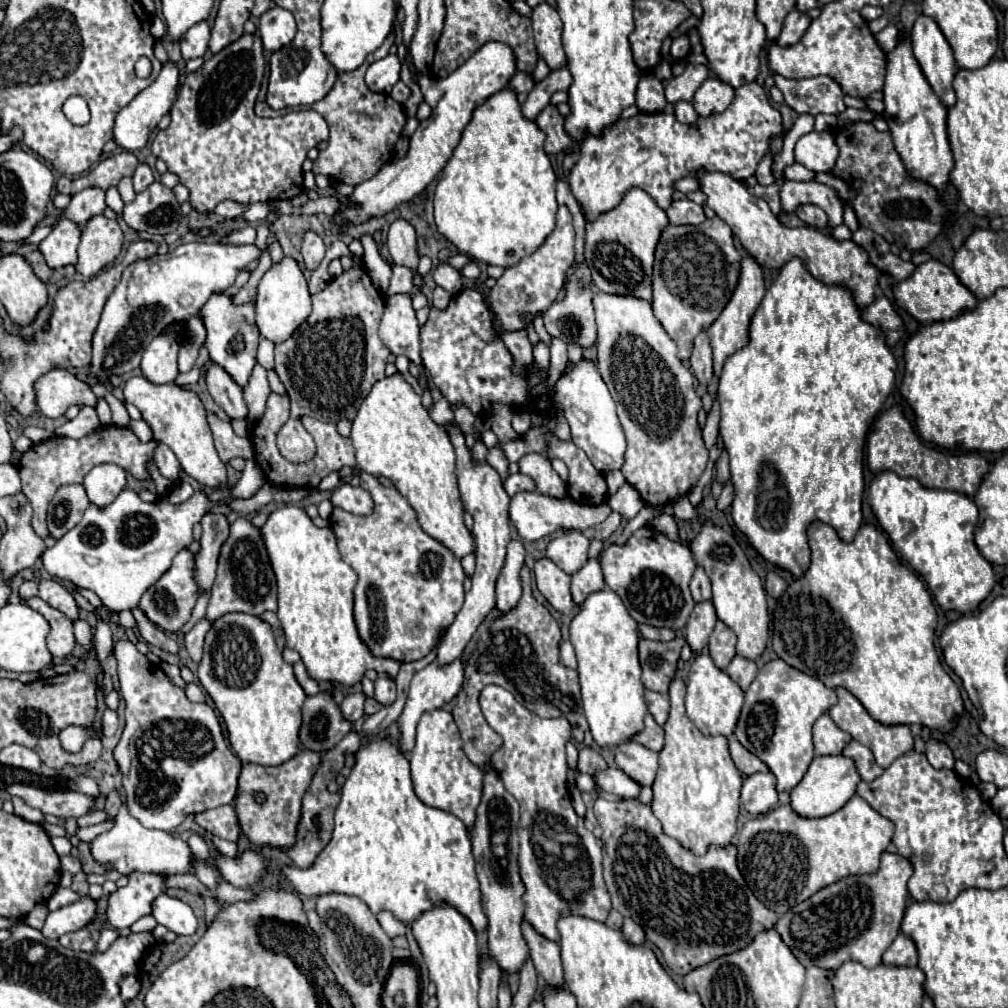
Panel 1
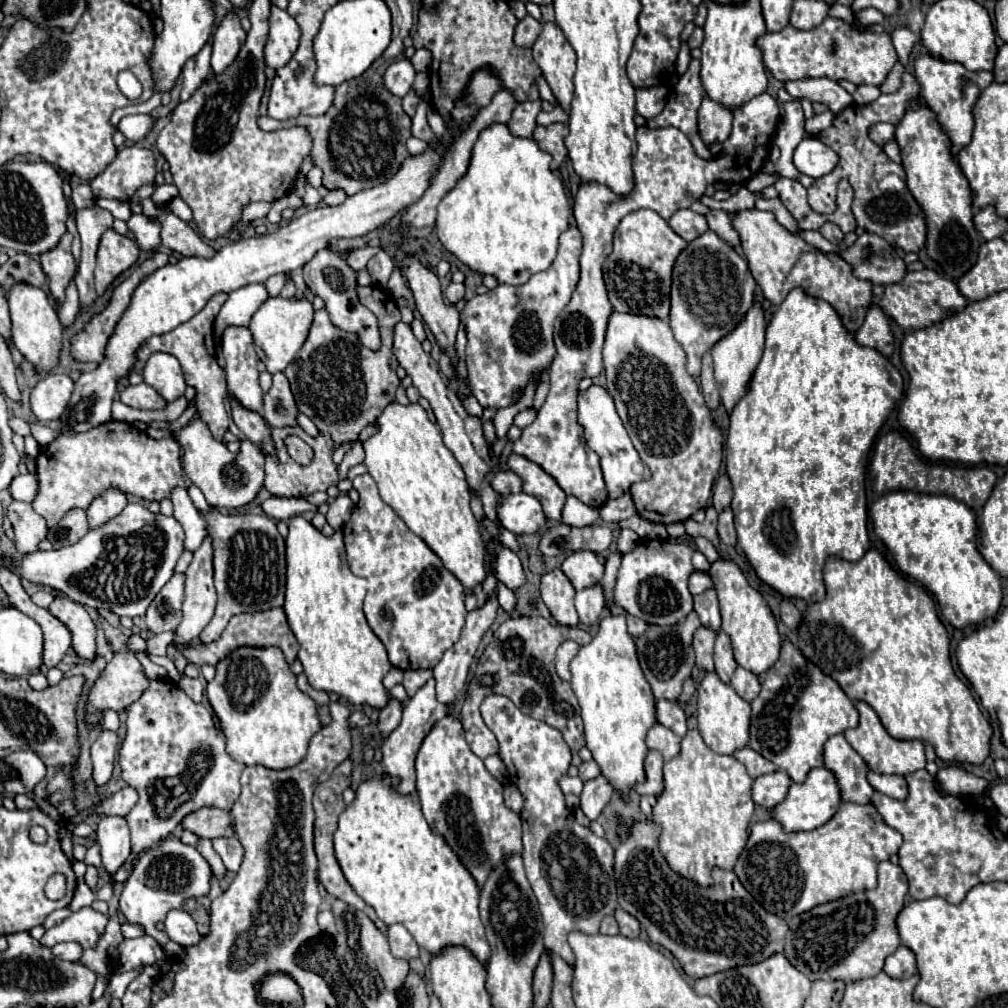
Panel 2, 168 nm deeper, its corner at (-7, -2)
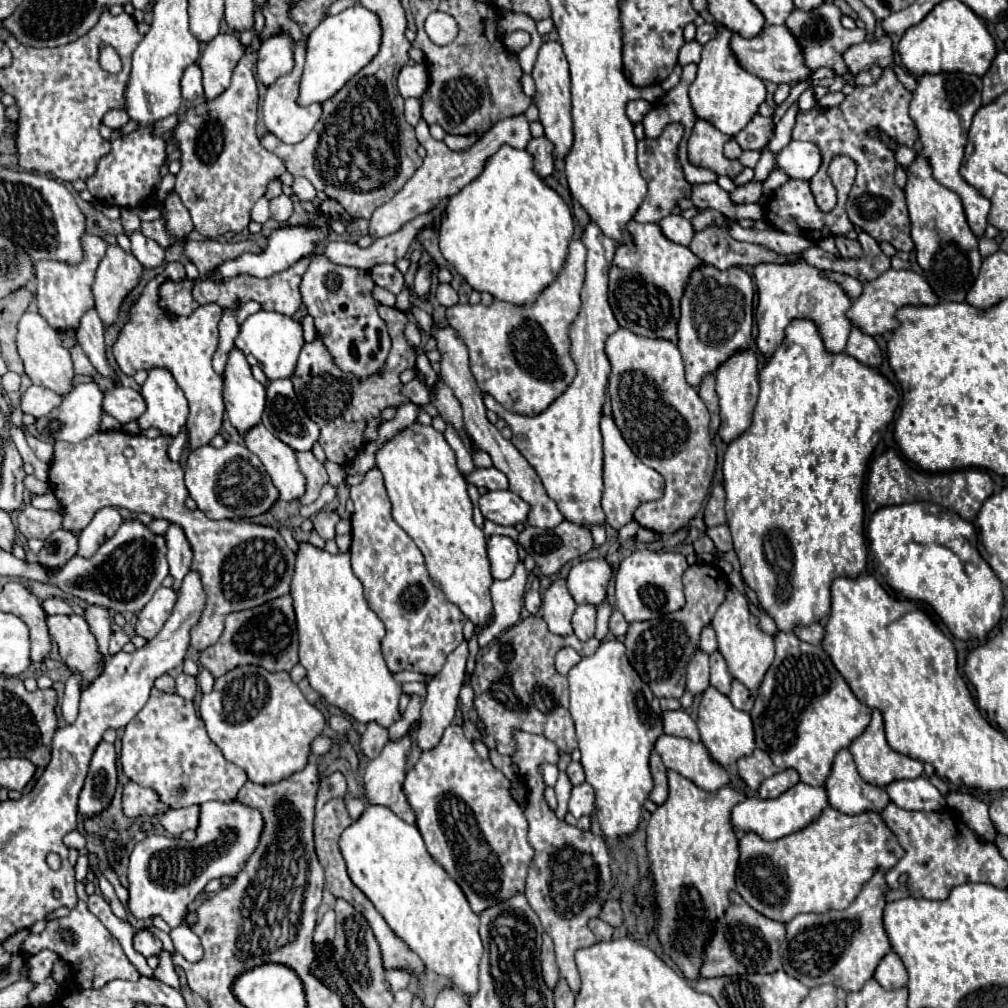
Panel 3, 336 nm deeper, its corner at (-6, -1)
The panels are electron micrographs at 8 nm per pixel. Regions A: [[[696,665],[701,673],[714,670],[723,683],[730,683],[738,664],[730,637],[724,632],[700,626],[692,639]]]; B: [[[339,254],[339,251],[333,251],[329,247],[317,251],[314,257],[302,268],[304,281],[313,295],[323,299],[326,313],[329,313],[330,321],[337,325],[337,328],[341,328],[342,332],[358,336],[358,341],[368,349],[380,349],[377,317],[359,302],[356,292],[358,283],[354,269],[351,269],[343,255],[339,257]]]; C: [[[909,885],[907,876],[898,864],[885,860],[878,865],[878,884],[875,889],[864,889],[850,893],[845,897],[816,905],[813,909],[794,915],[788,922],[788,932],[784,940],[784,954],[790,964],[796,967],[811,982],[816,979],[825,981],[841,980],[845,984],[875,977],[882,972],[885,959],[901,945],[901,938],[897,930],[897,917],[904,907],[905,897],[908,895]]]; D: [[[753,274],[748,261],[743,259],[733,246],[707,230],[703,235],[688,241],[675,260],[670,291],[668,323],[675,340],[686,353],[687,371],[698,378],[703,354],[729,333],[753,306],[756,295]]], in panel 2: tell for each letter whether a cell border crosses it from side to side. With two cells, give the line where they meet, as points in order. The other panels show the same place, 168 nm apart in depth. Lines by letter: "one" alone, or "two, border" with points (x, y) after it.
A: two, border (718, 632), (713, 643), (714, 669)
B: one
C: one
D: one

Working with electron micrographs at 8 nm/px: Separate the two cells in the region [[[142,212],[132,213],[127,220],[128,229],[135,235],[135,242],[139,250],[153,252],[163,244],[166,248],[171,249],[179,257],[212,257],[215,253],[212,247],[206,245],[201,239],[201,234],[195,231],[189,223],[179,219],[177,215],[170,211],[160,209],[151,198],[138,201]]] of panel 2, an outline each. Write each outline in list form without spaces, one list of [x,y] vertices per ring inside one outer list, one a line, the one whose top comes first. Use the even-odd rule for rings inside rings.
[[[151,198],[138,201],[142,213],[147,217],[158,218],[161,224],[162,244],[171,249],[179,257],[212,257],[215,253],[212,247],[206,245],[201,234],[195,231],[189,223],[179,219],[170,211],[160,209]]]
[[[142,212],[132,213],[126,223],[128,229],[135,235],[139,250],[153,252],[162,244],[162,227],[158,218],[147,217]]]

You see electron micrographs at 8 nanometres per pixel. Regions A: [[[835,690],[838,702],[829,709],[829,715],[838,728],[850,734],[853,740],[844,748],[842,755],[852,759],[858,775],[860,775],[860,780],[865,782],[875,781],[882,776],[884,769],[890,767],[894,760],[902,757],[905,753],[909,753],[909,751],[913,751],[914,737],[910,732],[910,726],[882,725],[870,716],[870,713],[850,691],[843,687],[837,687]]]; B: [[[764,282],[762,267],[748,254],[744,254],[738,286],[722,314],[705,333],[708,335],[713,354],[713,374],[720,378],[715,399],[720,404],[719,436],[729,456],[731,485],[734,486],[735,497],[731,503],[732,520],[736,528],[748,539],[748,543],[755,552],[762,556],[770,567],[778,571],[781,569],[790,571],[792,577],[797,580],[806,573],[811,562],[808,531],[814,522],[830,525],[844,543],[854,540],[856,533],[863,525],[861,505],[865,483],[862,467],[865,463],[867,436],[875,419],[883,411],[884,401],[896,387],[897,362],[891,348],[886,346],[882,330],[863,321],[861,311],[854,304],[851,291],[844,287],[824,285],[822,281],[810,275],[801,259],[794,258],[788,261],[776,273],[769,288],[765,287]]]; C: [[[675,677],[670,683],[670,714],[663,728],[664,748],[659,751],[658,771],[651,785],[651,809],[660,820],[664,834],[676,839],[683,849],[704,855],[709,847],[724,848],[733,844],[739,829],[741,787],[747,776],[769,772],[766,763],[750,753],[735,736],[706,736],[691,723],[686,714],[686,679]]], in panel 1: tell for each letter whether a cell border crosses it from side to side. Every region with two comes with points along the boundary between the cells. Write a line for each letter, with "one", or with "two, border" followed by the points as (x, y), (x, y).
A: two, border (853, 740), (855, 739), (863, 744), (883, 769)
B: two, border (767, 288), (749, 322), (747, 343), (736, 350), (725, 361), (721, 368), (720, 377)
C: two, border (728, 738), (727, 745), (731, 760), (747, 775)

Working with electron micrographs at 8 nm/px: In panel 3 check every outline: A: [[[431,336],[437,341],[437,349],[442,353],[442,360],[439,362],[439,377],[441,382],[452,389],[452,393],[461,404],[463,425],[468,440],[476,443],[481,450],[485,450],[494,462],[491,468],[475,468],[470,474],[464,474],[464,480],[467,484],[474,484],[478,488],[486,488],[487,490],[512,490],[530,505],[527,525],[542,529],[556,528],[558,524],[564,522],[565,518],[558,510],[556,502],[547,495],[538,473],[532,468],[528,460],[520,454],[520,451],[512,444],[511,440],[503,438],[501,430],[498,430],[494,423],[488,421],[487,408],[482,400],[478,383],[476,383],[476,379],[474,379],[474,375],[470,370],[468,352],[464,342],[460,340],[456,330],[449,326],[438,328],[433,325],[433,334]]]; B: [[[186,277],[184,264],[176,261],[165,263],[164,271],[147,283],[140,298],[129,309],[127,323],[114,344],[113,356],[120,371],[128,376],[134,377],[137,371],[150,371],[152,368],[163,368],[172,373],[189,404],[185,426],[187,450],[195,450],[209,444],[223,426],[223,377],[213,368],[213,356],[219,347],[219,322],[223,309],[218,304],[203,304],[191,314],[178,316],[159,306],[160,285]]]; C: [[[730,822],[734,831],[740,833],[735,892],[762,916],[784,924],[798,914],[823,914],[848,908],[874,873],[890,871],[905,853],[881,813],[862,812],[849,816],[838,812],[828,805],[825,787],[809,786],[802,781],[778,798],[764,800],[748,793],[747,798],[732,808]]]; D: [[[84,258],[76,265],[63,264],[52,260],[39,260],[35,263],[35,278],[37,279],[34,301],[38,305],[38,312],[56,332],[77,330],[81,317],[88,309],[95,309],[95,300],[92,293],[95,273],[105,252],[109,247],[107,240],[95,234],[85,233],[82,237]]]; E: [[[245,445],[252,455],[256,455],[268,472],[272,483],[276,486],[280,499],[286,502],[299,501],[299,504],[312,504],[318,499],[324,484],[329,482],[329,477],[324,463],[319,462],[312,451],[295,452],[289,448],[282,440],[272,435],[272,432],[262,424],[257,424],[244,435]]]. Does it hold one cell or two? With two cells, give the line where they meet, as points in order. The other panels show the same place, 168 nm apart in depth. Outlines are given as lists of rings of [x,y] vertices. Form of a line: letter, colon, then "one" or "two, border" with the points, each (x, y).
A: two, border (493, 467), (496, 467), (504, 474), (508, 480), (509, 488)
B: one
C: two, border (827, 804), (806, 825), (778, 839), (766, 840), (751, 831), (740, 834)
D: one
E: two, border (295, 452), (299, 470), (305, 480), (304, 492), (299, 501)

